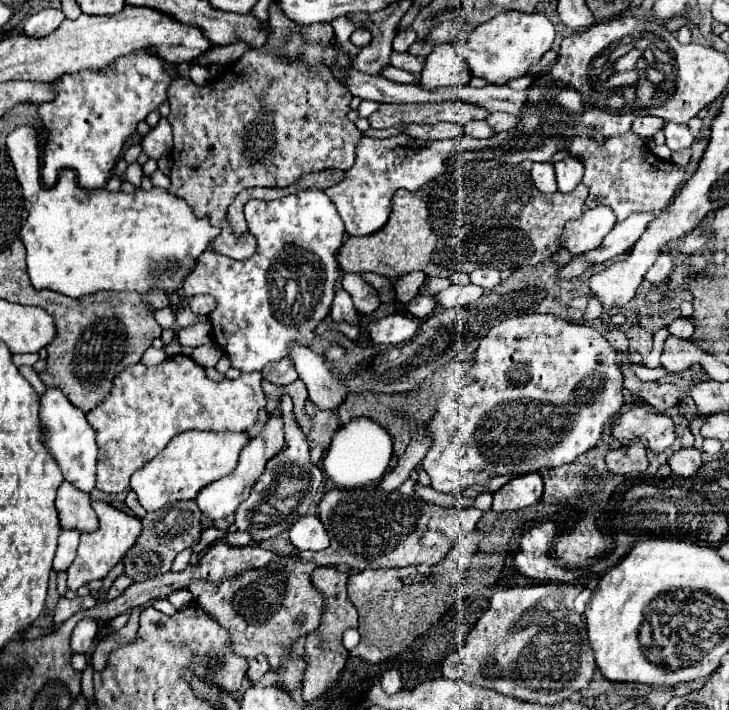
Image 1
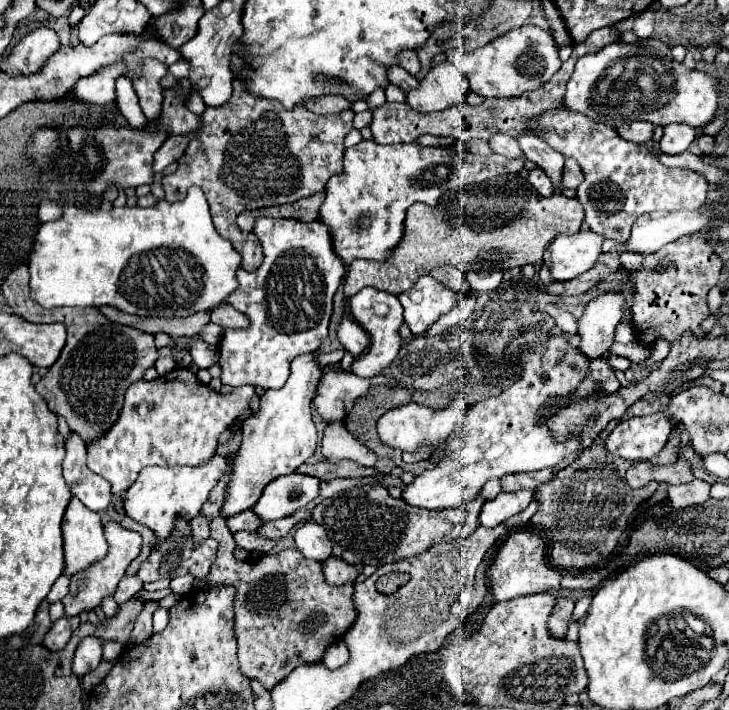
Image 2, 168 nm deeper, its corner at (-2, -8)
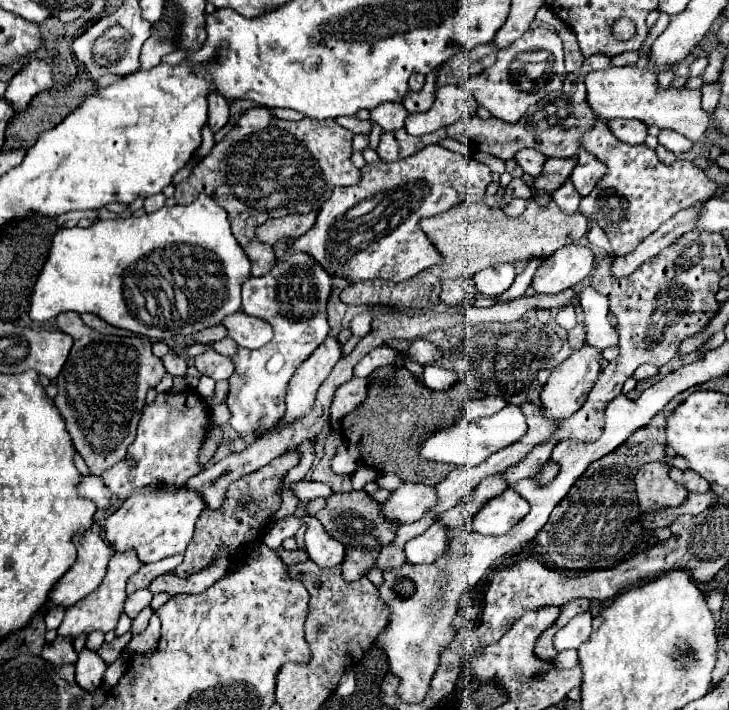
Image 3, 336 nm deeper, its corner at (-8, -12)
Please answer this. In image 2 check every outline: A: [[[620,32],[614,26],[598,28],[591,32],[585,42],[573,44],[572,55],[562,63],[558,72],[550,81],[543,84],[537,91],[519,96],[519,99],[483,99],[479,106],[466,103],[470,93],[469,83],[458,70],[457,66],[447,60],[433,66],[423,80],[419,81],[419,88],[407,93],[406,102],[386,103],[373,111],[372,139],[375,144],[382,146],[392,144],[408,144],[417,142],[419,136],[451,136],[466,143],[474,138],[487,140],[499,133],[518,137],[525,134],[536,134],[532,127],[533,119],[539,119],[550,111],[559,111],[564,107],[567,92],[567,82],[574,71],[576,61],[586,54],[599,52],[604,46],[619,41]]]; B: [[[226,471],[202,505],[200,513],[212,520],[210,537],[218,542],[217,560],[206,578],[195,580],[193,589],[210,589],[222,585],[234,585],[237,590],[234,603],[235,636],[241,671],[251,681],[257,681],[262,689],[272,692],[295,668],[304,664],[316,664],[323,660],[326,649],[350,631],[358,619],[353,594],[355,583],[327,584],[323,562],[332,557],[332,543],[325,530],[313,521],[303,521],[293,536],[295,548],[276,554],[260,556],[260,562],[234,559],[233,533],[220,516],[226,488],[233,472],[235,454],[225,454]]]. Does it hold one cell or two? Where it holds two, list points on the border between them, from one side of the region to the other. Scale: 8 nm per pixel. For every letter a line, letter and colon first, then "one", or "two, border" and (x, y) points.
A: two, border (465, 101), (427, 114), (420, 114), (405, 102)
B: two, border (295, 548), (306, 557), (317, 559), (322, 563)

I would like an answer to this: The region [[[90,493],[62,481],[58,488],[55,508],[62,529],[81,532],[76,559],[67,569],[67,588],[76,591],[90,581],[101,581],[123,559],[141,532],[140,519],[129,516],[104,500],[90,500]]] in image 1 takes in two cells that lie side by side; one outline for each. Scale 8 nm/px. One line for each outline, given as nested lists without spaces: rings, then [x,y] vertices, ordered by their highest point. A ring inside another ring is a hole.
[[[62,481],[55,499],[62,529],[76,529],[81,533],[97,530],[98,517],[92,509],[89,496],[90,493],[84,493],[72,483]]]
[[[104,500],[91,501],[92,509],[98,517],[98,528],[83,532],[79,538],[76,559],[67,569],[67,588],[76,591],[90,581],[101,581],[123,559],[126,552],[141,532],[140,519],[129,516]]]

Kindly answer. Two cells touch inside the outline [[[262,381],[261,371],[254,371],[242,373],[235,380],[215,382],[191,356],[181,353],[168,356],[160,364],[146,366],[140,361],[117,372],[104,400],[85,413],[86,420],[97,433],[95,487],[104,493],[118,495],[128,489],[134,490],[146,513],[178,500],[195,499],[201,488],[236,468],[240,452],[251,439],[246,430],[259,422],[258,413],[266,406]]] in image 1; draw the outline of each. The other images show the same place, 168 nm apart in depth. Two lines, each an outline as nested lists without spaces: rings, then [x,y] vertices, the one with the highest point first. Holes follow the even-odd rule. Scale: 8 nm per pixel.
[[[176,354],[168,356],[164,362],[146,366],[137,362],[117,372],[112,379],[112,389],[92,410],[85,413],[86,420],[96,430],[98,457],[96,461],[95,487],[104,493],[128,491],[132,474],[167,446],[173,437],[188,430],[205,430],[212,432],[246,432],[258,421],[260,409],[266,406],[266,396],[262,389],[262,373],[242,373],[235,380],[224,379],[221,382],[210,380],[206,369],[192,360],[191,356]]]
[[[188,430],[178,433],[156,458],[132,474],[129,489],[138,495],[138,502],[147,512],[153,512],[178,500],[196,498],[201,488],[234,471],[240,452],[251,437],[247,432],[212,432]]]

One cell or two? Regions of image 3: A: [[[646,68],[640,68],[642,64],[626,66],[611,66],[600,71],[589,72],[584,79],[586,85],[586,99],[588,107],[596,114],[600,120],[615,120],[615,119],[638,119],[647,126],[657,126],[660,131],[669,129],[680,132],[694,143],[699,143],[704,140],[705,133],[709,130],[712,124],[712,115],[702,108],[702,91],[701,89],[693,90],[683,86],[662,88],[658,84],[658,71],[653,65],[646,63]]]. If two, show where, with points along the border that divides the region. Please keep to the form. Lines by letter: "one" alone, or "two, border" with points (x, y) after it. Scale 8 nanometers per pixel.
A: one

